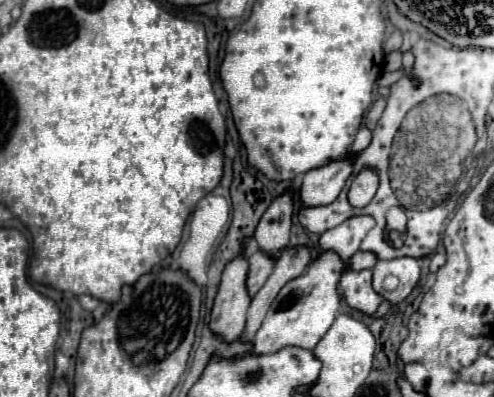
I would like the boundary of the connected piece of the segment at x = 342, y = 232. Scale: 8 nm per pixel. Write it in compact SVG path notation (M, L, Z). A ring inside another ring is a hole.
M358 215L346 219L342 225L328 229L320 237L320 247L322 249L332 249L336 251L344 261L348 261L358 249L364 239L364 235L376 225L376 221L370 215Z

